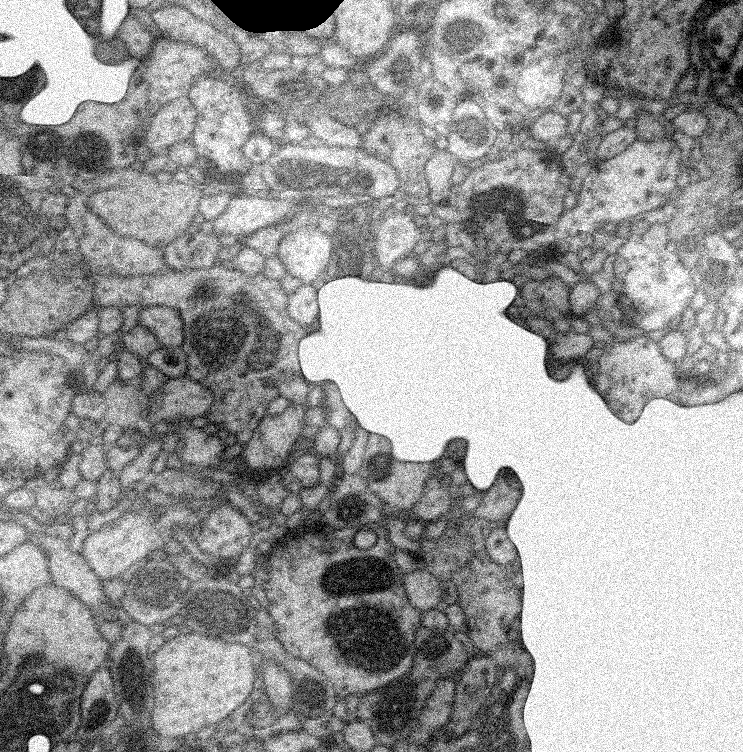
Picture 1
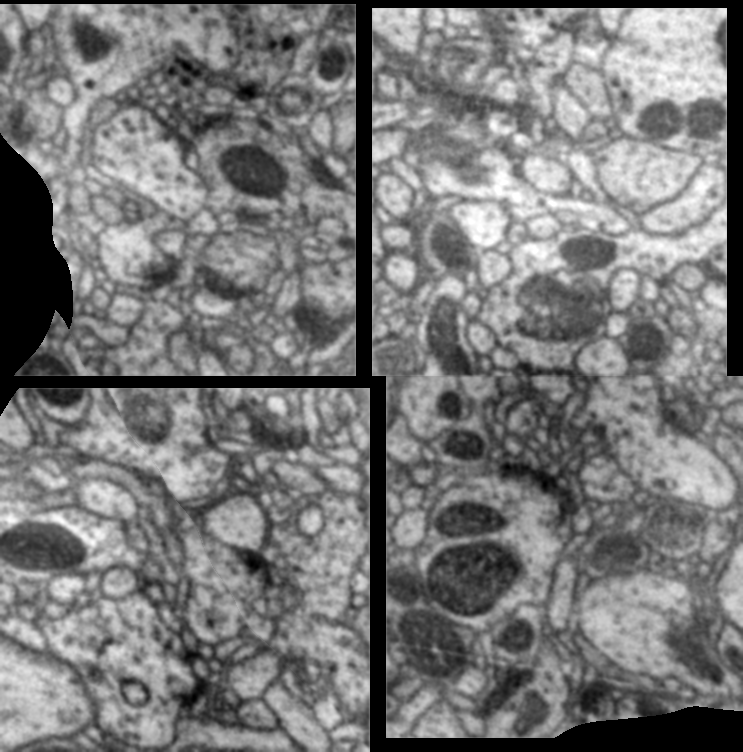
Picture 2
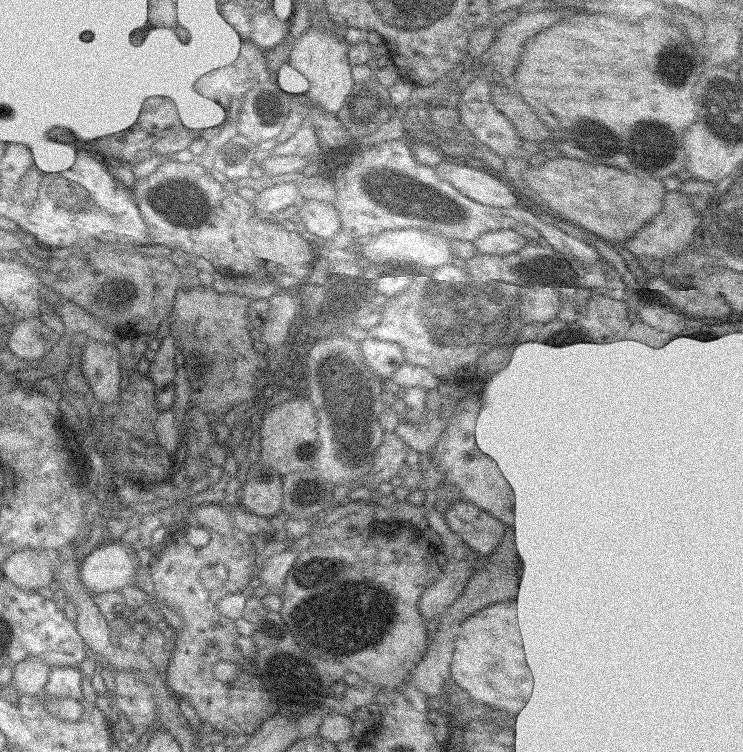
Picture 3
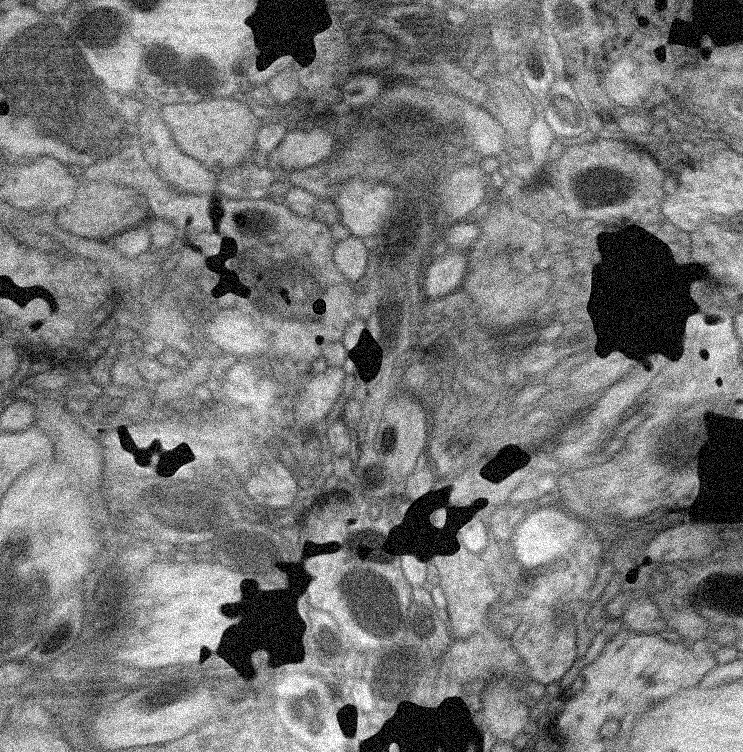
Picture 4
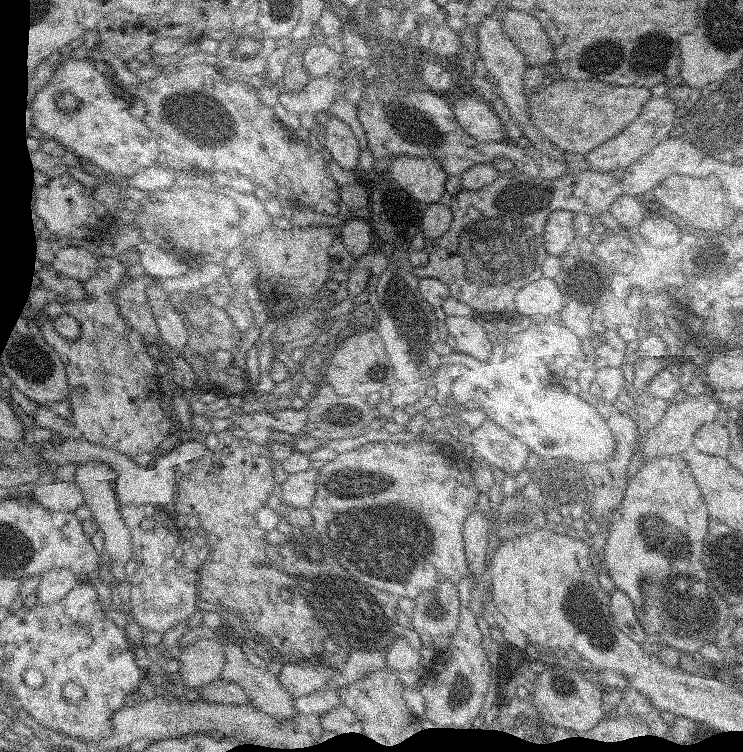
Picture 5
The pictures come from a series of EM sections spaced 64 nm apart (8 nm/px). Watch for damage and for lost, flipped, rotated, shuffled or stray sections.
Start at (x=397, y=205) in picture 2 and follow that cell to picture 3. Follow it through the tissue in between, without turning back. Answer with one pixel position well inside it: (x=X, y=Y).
(x=317, y=216)

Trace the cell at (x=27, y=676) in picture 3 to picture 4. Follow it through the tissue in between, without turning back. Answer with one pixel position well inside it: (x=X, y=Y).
(x=640, y=614)

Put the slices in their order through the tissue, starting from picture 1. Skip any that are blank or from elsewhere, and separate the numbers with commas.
1, 4, 2, 5, 3

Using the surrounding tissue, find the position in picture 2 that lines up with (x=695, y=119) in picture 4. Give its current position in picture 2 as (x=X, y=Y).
(x=149, y=76)

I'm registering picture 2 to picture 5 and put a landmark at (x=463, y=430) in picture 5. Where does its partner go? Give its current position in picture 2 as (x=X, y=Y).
(x=569, y=466)

